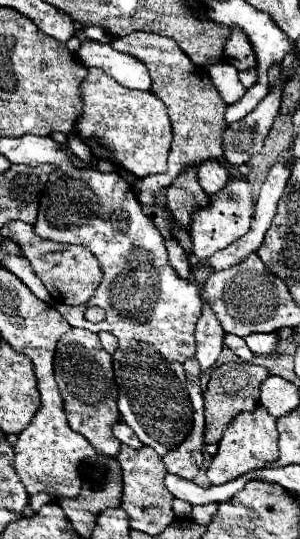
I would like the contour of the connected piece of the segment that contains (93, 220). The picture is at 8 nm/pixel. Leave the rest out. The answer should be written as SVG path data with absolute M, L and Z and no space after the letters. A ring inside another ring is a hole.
M72 169L64 173L52 173L40 199L34 233L56 243L84 245L98 259L104 279L98 285L94 297L80 307L59 303L55 308L72 327L84 327L88 331L110 331L120 341L122 351L118 351L114 359L114 375L120 387L120 415L144 445L152 447L158 455L166 455L170 449L178 447L192 429L192 407L186 391L182 363L188 357L196 355L194 327L200 317L198 287L190 281L182 281L176 275L164 249L164 237L142 213L134 189L122 177L118 177L118 173L100 173L98 169ZM88 307L102 307L106 311L106 319L100 323L86 323L84 313Z

